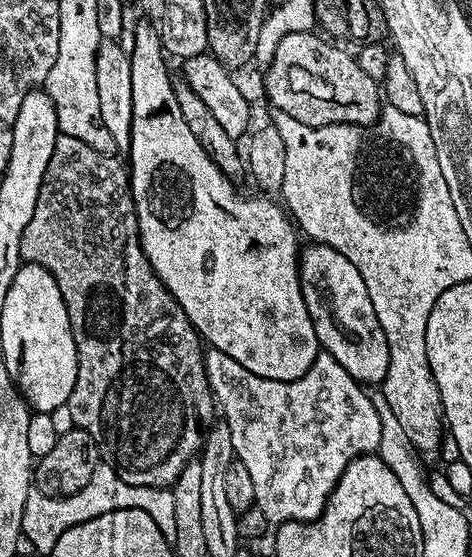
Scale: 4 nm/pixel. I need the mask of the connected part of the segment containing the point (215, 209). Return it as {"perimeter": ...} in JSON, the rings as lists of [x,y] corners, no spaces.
{"perimeter":[[[146,21],[140,22],[134,29],[134,46],[129,46],[128,52],[132,67],[132,135],[128,150],[128,156],[130,156],[128,172],[130,174],[130,193],[134,196],[134,210],[138,220],[138,237],[142,241],[144,255],[150,266],[154,268],[154,274],[176,299],[176,303],[182,308],[184,315],[193,323],[199,338],[209,348],[224,351],[224,355],[236,359],[236,363],[240,363],[240,367],[252,371],[252,375],[260,375],[264,379],[272,379],[273,381],[300,379],[318,358],[320,346],[316,327],[312,323],[312,315],[308,315],[308,307],[304,303],[304,295],[302,294],[302,284],[298,274],[300,260],[298,237],[300,238],[300,233],[295,222],[291,220],[287,210],[277,200],[275,200],[276,202],[274,199],[266,199],[270,201],[245,201],[240,194],[234,193],[235,182],[223,175],[220,167],[216,167],[216,163],[212,163],[208,151],[204,151],[200,139],[196,139],[196,135],[192,135],[192,131],[188,131],[188,123],[184,123],[184,114],[180,112],[180,103],[176,103],[172,73],[166,70],[167,58],[164,56],[161,32],[155,26],[153,29]]]}

